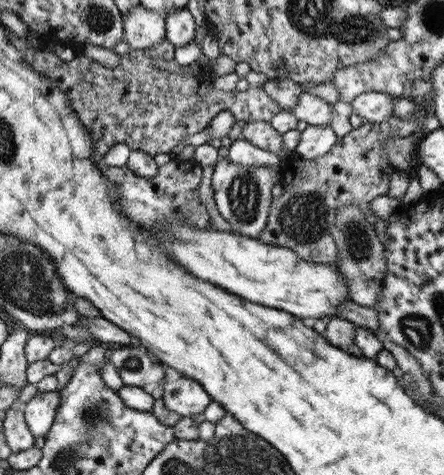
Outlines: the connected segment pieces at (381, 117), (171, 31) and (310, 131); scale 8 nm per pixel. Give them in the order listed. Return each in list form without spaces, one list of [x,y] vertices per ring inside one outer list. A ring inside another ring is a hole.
[[[365,92],[348,102],[352,112],[366,122],[379,124],[392,116],[393,101],[385,93]]]
[[[176,8],[164,16],[165,37],[173,47],[185,46],[195,38],[195,21],[186,9]]]
[[[307,125],[301,132],[294,152],[303,160],[313,160],[323,156],[338,138],[329,126]]]

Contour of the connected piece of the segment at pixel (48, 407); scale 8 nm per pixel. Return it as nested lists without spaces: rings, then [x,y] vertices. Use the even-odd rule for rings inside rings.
[[[37,391],[25,404],[22,411],[24,422],[34,438],[44,437],[49,431],[58,405],[59,393],[56,391],[49,393]]]

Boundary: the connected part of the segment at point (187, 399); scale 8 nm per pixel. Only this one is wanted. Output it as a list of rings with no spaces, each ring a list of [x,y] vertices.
[[[180,377],[175,382],[164,382],[162,386],[165,408],[180,418],[203,413],[211,402],[199,383],[189,378]]]

